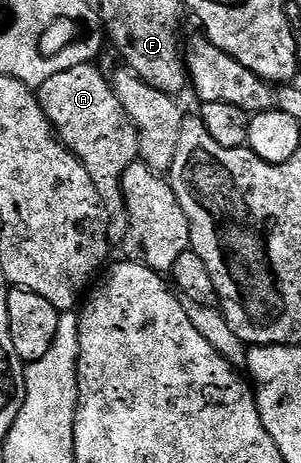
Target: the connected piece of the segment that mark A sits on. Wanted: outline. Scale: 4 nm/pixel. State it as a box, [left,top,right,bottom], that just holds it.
[35,63,139,243]

